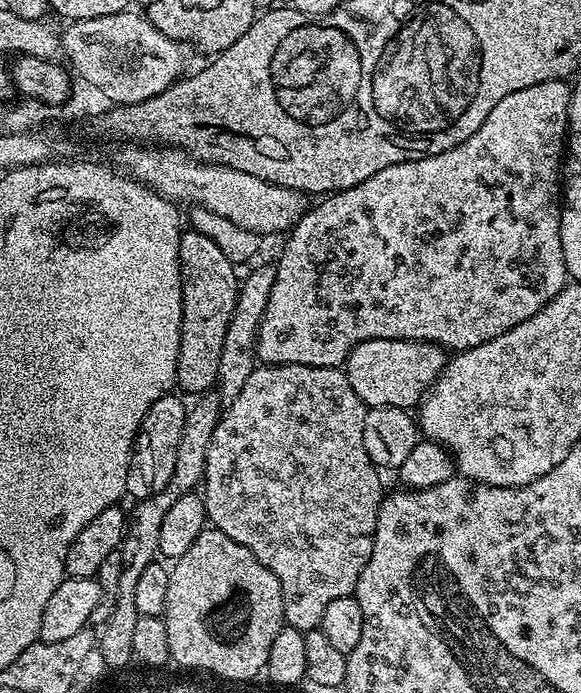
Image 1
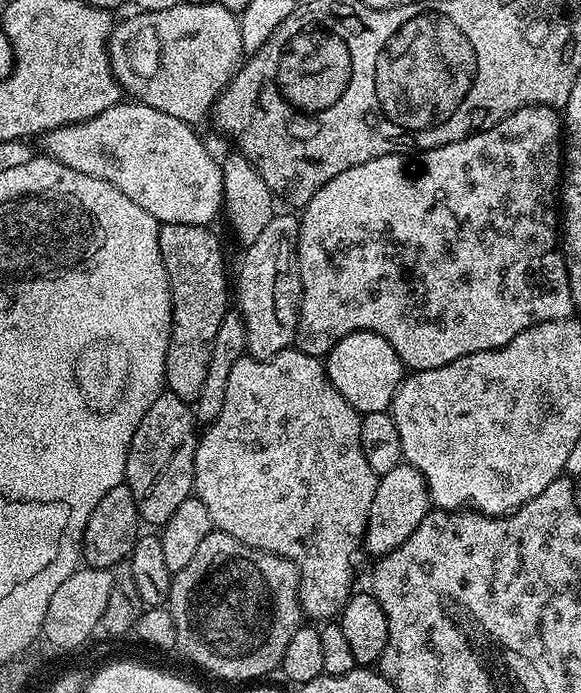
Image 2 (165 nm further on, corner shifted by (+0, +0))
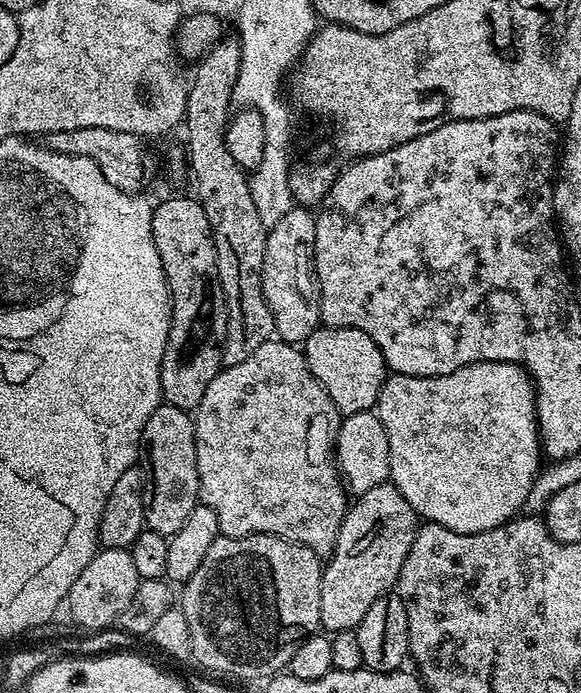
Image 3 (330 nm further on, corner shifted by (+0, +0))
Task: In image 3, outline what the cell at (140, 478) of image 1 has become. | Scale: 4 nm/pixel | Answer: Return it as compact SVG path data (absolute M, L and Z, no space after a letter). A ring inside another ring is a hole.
M161 402L150 414L150 422L140 430L144 469L144 523L151 531L173 536L200 499L196 461L196 425L187 411Z

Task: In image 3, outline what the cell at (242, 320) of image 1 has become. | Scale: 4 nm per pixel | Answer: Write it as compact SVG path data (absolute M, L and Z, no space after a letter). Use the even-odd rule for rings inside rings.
M293 206L290 214L268 229L266 250L262 262L262 294L270 306L274 318L275 335L287 344L303 345L314 329L321 327L320 322L320 283L316 280L314 266L314 238L316 237L316 218L307 207Z

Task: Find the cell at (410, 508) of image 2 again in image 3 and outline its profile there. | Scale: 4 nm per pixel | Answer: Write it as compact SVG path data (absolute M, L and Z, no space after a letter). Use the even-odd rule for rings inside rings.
M385 482L374 486L374 490L366 490L359 493L355 497L354 503L344 513L344 521L338 530L338 538L336 545L332 551L330 559L323 565L324 573L322 574L322 606L320 607L320 628L325 633L335 634L337 632L351 632L355 630L362 622L362 618L366 618L366 610L370 610L370 606L374 606L374 602L378 602L378 598L389 595L396 587L396 579L400 576L402 566L406 562L406 554L410 554L410 546L416 537L416 529L418 527L418 517L416 511L410 506L410 502L406 502L406 498L402 498L402 494L390 482Z

